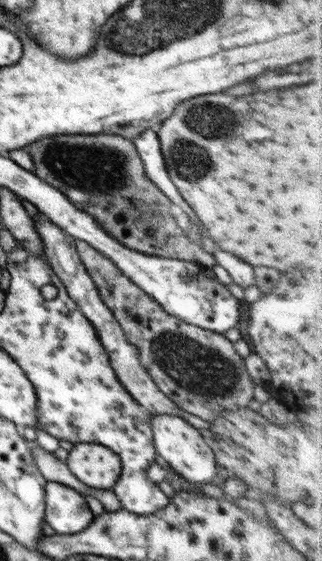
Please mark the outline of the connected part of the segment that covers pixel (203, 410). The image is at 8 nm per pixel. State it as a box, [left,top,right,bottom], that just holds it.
[77,240,256,423]

